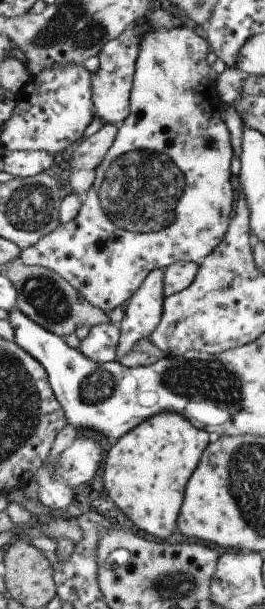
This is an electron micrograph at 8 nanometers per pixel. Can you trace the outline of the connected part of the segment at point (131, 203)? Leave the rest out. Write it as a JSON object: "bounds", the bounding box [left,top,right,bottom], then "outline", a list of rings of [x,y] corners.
{"bounds":[20,26,236,312],"outline":[[[180,26],[172,30],[150,30],[142,38],[141,55],[137,61],[137,72],[133,84],[131,112],[118,130],[118,136],[114,140],[113,148],[110,148],[106,159],[97,169],[97,180],[94,187],[83,198],[83,206],[80,214],[70,224],[61,224],[59,228],[49,236],[42,238],[38,244],[26,248],[22,252],[20,259],[26,265],[37,265],[54,270],[60,274],[67,282],[70,282],[92,306],[102,308],[104,312],[110,312],[116,307],[126,307],[138,290],[145,284],[146,278],[157,269],[168,269],[172,264],[178,262],[193,261],[200,264],[212,252],[217,251],[218,246],[224,242],[226,234],[232,221],[232,200],[236,200],[232,182],[230,182],[230,164],[234,160],[234,148],[232,148],[232,134],[222,118],[222,110],[216,96],[216,80],[208,78],[213,66],[208,64],[208,54],[210,54],[210,44],[198,36],[192,28]]]}

